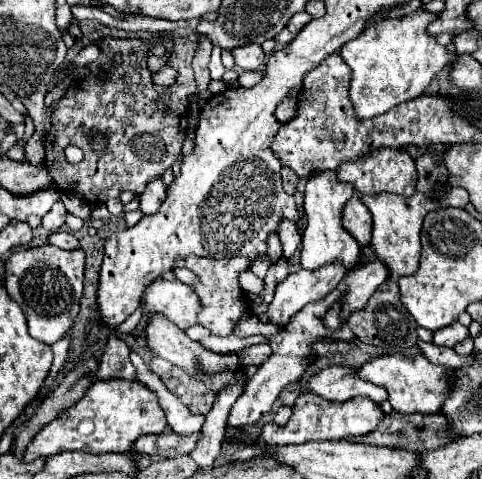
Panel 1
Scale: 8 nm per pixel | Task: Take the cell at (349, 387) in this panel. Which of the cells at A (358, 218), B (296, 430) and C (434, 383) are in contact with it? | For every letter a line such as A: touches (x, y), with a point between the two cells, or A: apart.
A: apart
B: touches (346, 399)
C: touches (371, 383)

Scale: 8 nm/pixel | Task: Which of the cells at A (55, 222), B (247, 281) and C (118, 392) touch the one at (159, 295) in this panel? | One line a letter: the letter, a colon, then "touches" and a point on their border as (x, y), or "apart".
A: apart
B: apart
C: apart

